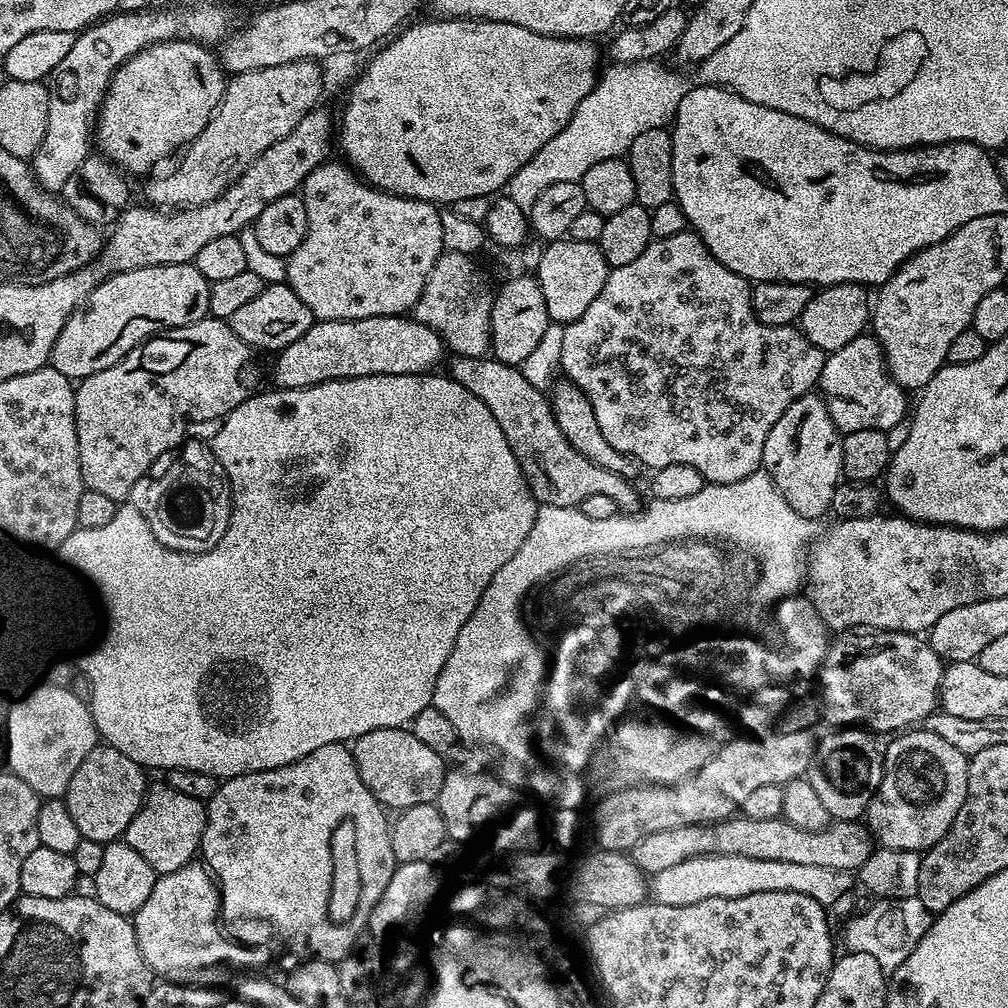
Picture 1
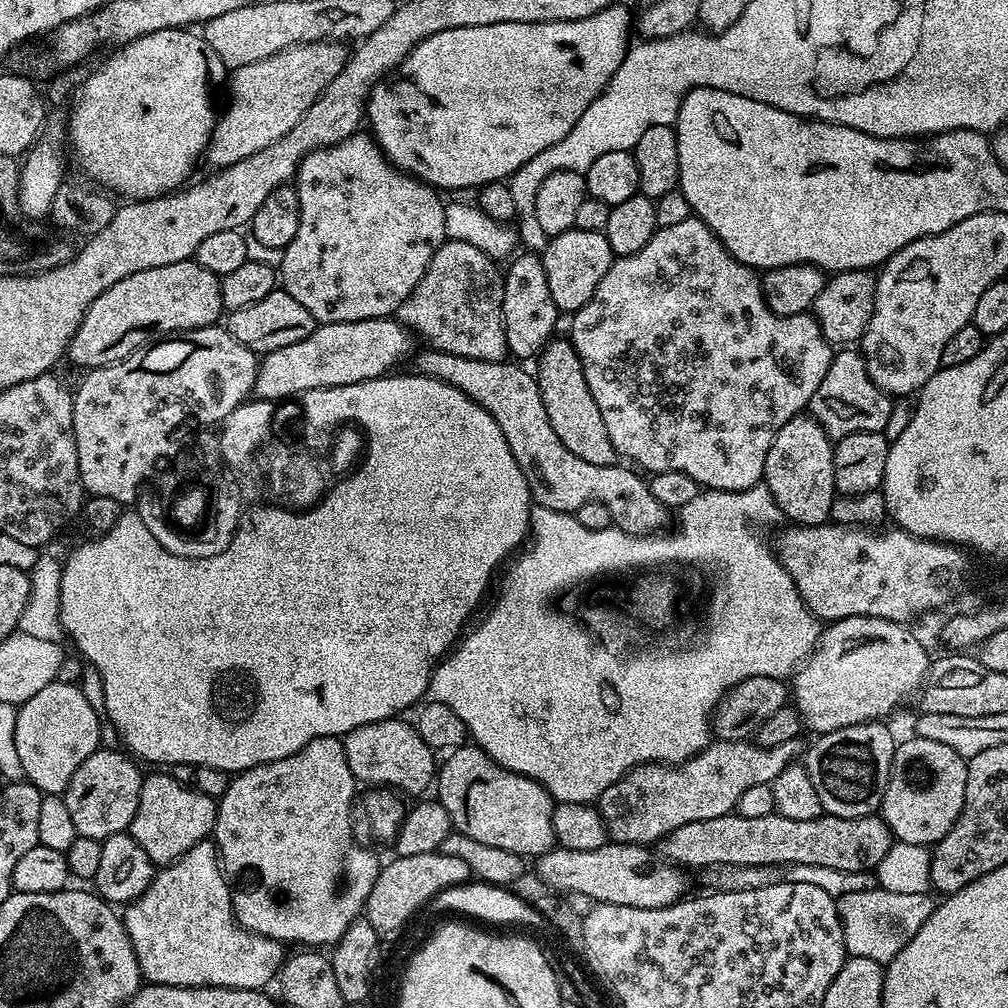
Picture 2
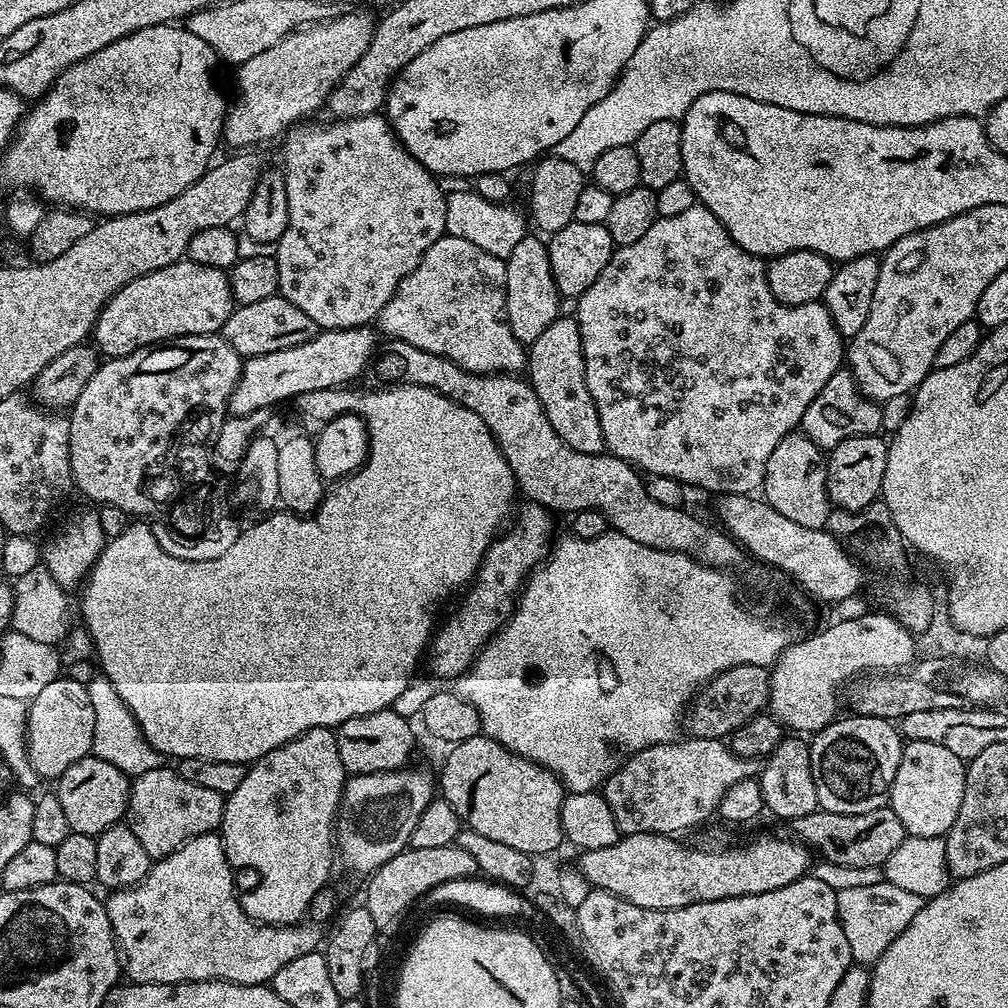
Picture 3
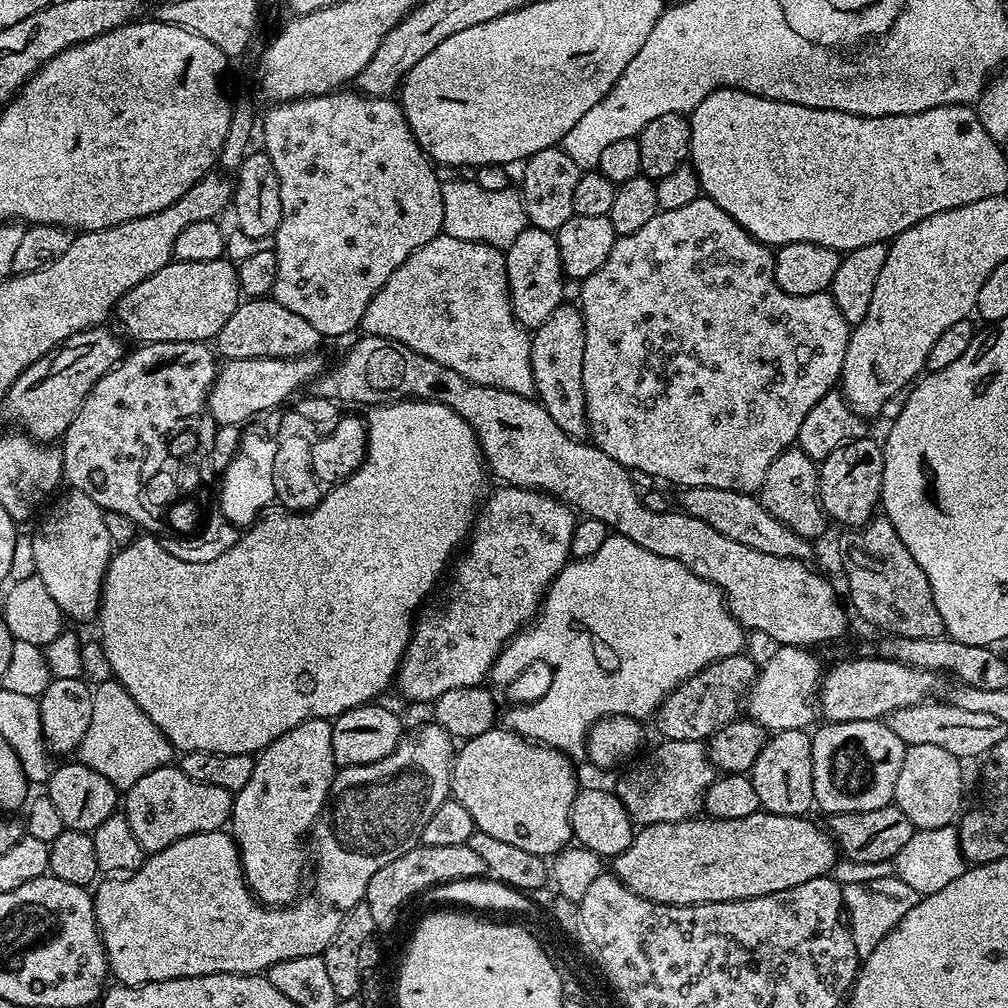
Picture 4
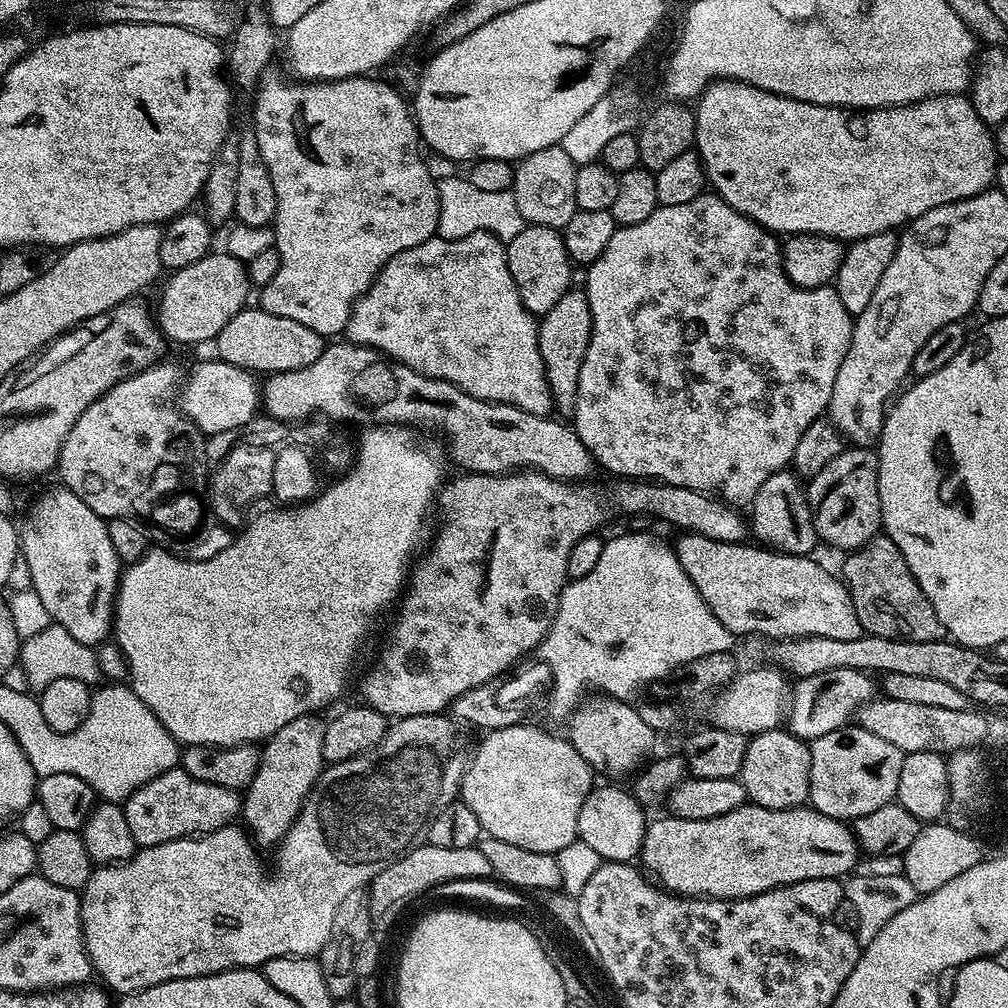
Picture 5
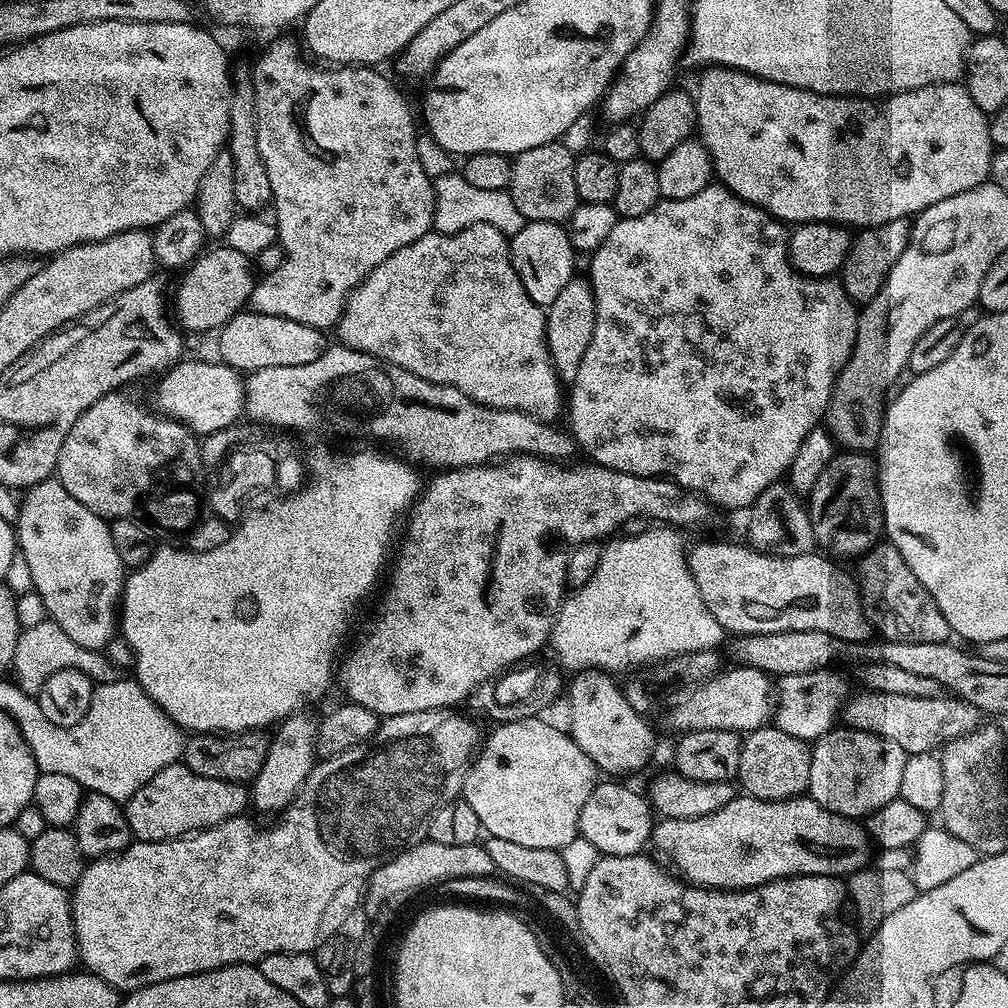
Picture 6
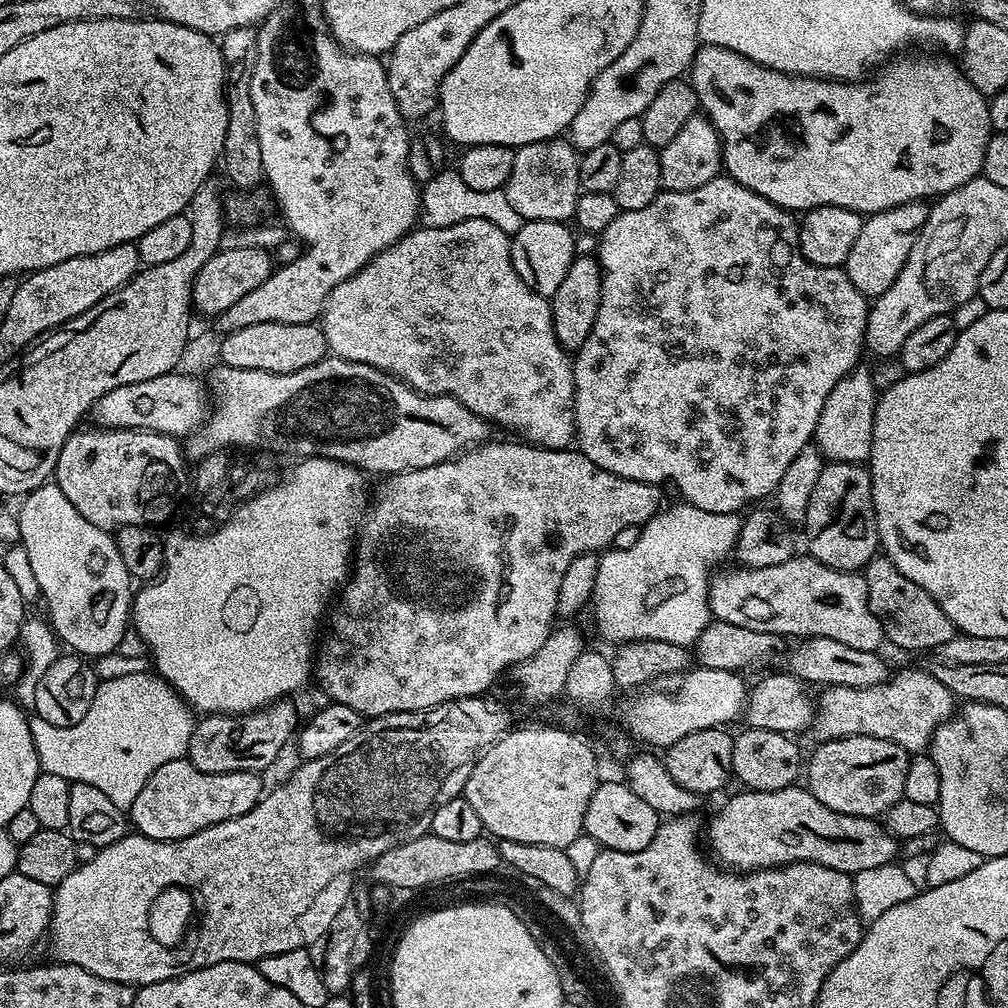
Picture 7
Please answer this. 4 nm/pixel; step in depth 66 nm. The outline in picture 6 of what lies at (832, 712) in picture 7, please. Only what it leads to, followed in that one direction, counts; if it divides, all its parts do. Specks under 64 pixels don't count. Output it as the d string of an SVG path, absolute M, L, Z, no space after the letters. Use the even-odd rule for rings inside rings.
M861 691L859 695L845 703L842 709L843 723L859 732L869 732L898 742L898 746L909 754L936 752L957 737L975 732L982 720L982 713L970 706L970 702L957 700L948 694L907 696Z

